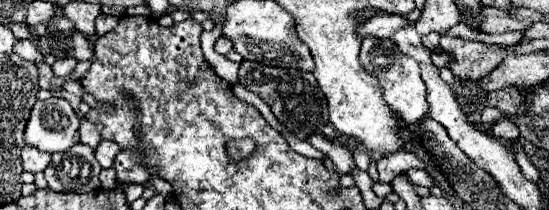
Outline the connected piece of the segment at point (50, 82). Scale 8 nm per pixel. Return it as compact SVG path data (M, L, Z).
M36 62L36 66L38 66L38 72L40 72L40 88L50 88L52 86L56 90L62 90L60 86L64 84L64 78L56 78L52 68L44 62Z

